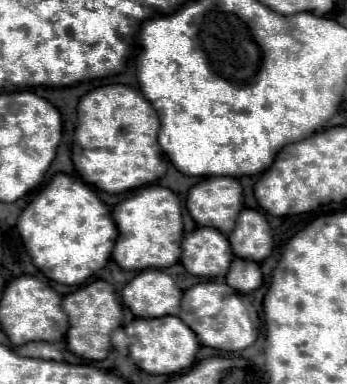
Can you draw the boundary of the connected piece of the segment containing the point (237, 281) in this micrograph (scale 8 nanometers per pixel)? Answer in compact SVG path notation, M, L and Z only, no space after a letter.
M239 257L233 259L231 269L227 273L227 285L231 285L237 293L249 295L261 287L261 269L255 261L243 261Z

